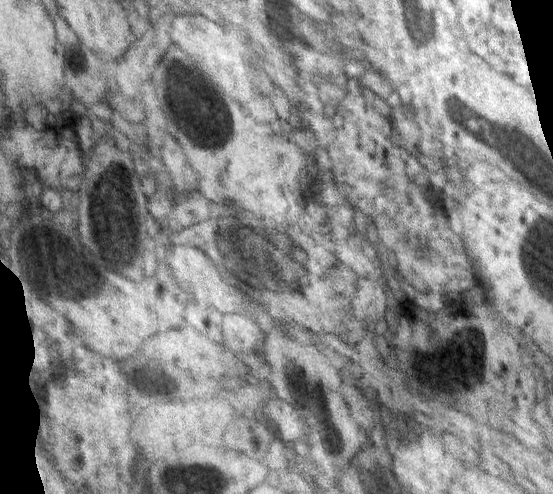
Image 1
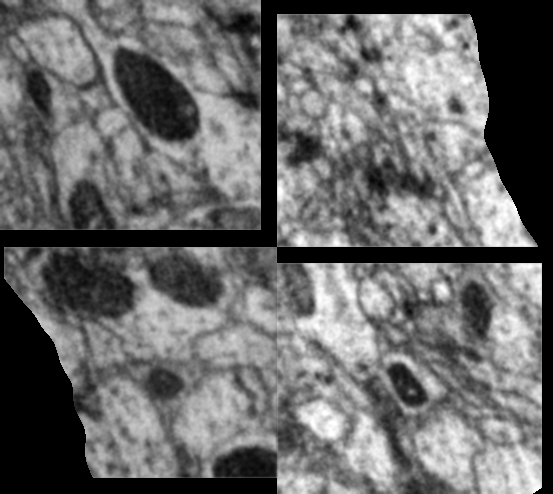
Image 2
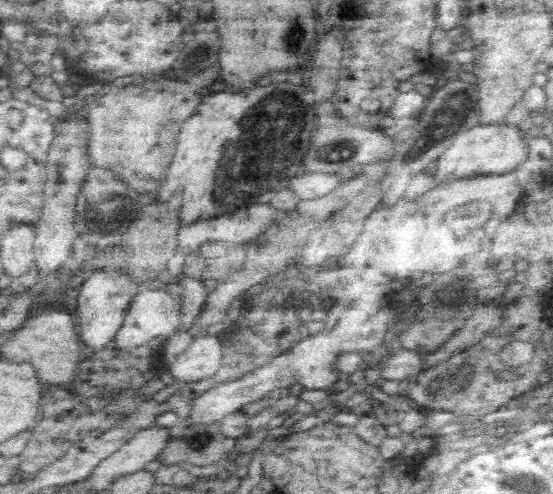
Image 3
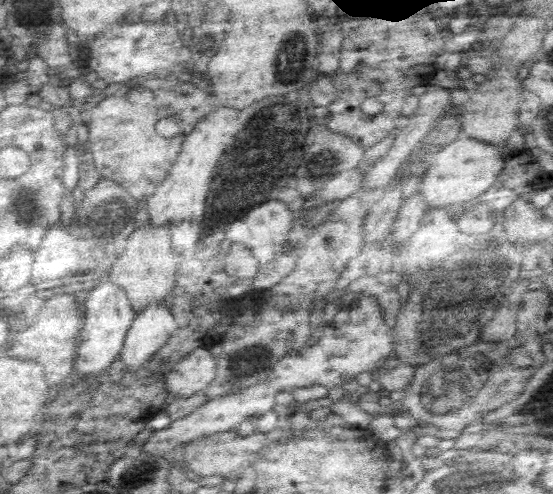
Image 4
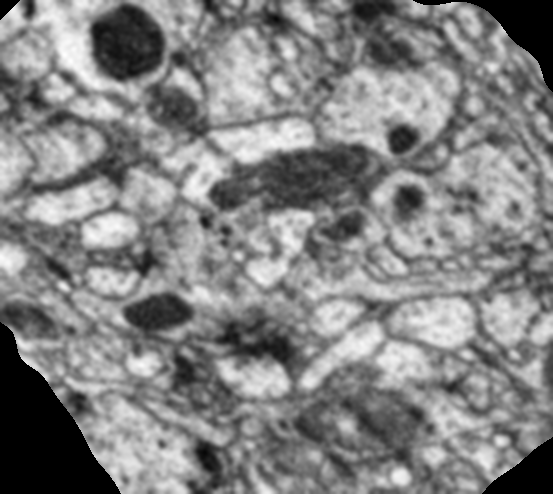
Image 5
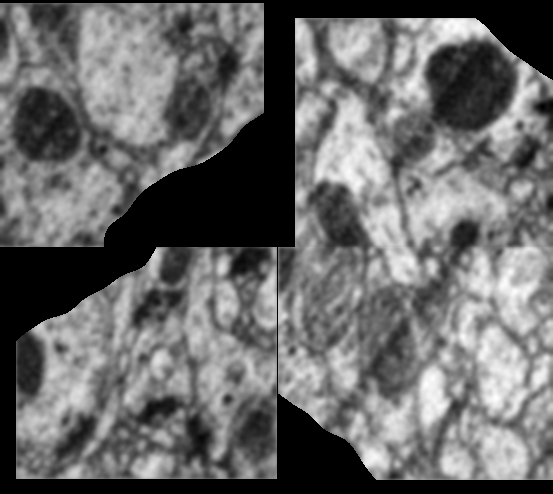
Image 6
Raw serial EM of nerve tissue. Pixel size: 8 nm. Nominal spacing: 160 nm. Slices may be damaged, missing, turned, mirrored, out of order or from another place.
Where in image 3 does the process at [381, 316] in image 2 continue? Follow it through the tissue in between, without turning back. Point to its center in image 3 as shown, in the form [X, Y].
[203, 358]

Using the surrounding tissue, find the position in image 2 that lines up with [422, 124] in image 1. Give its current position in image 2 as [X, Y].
[395, 114]

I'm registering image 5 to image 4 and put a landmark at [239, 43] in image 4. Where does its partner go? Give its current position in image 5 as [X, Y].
[395, 77]

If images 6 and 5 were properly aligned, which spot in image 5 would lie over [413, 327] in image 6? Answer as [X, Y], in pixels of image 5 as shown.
[351, 399]

